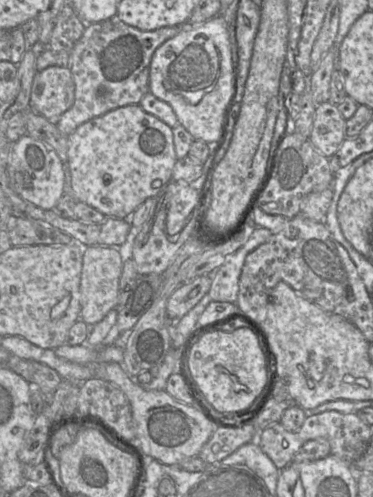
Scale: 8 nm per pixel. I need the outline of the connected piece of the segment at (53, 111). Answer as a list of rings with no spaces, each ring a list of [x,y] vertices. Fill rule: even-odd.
[[[50,66],[36,73],[30,95],[30,109],[57,124],[75,100],[75,84],[69,67]]]

